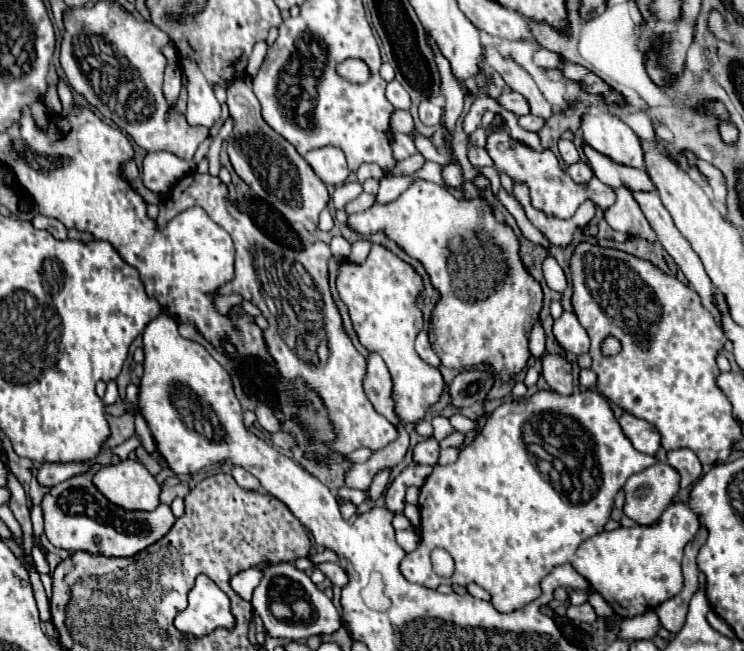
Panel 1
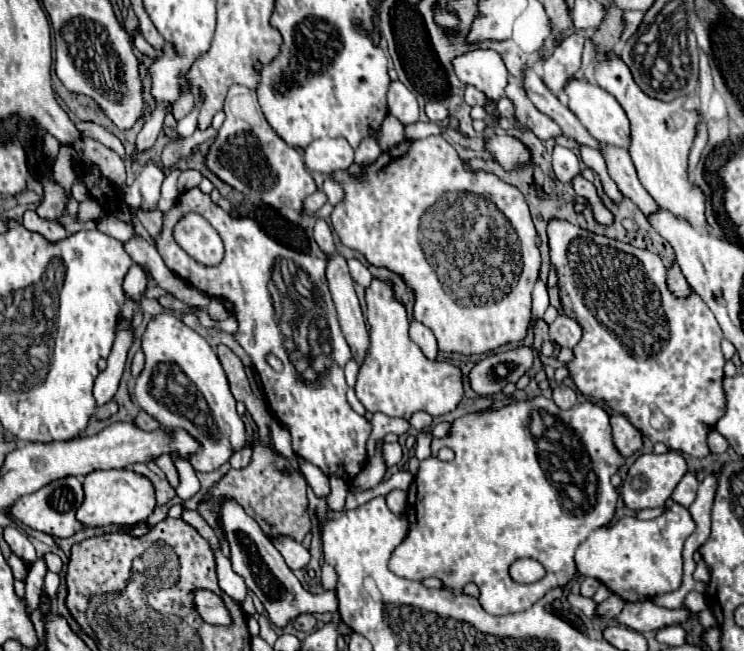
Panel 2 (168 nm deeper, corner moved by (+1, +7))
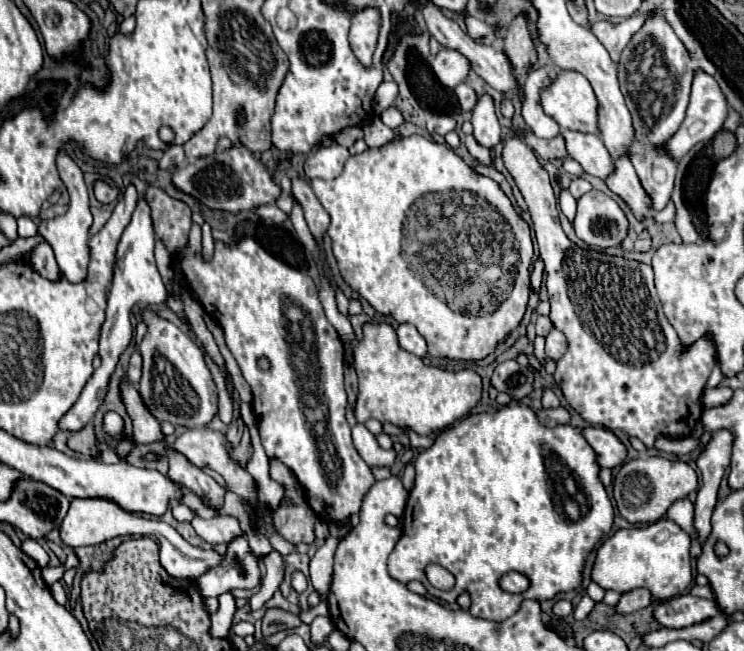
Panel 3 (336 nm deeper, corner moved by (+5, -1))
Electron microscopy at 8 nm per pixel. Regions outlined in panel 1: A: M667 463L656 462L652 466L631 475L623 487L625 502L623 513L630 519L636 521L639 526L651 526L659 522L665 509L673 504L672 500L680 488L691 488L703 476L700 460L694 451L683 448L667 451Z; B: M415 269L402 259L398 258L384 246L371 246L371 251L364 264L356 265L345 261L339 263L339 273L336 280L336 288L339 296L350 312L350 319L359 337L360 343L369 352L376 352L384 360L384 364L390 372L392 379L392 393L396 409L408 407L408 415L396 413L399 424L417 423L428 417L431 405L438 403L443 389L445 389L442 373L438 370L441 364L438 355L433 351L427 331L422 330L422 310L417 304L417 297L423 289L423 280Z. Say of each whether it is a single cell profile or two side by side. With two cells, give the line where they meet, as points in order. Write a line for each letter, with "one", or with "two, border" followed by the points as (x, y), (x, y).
A: two, border (667, 463), (678, 473), (680, 478), (678, 485), (680, 487)
B: two, border (421, 329), (415, 336), (415, 352), (424, 361), (437, 368)

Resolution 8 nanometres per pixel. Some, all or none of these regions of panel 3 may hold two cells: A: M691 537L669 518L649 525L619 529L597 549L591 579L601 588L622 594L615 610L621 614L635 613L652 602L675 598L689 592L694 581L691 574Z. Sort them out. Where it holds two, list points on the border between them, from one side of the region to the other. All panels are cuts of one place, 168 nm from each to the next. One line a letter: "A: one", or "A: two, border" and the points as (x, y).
A: two, border (622, 595), (627, 590), (645, 587), (650, 592), (653, 601)

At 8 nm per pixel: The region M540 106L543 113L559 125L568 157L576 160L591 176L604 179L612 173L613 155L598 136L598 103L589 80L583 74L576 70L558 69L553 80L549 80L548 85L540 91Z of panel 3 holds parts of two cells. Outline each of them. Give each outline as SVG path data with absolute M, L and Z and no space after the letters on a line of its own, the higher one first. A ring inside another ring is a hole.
M558 69L553 80L549 80L548 85L540 91L540 106L547 117L557 122L560 130L590 131L590 134L598 134L598 103L589 80L579 71Z
M560 130L568 157L576 160L587 174L604 179L612 173L613 155L598 134L590 131Z

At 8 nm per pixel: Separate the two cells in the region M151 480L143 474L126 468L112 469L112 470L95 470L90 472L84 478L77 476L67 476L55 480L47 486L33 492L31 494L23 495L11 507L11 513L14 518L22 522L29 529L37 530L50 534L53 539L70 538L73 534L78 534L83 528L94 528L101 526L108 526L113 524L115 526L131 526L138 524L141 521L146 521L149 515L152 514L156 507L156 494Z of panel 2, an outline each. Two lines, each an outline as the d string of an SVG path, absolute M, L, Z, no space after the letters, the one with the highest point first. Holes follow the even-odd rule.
M126 468L95 470L82 478L85 498L77 510L79 521L87 528L108 526L131 526L146 521L156 507L156 494L151 480L143 474Z
M67 476L55 480L47 486L33 492L31 494L23 495L11 507L11 513L14 518L22 522L29 529L37 530L50 534L53 539L70 538L73 534L78 534L85 528L83 523L79 521L77 510L82 506L85 498L85 491L83 491L82 478L77 476Z

